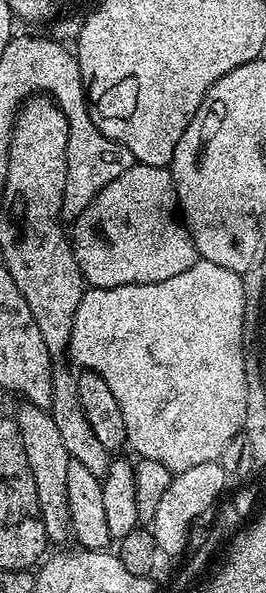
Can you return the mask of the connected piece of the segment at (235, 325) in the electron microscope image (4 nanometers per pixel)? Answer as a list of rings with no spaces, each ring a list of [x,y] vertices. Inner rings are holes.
[[[201,258],[191,268],[184,270],[184,274],[168,278],[168,282],[129,284],[115,288],[87,287],[80,298],[80,306],[76,306],[76,318],[72,318],[72,338],[68,355],[79,369],[99,372],[104,379],[110,381],[112,394],[116,394],[116,402],[120,402],[120,414],[124,414],[126,444],[134,447],[139,457],[152,458],[152,462],[161,462],[162,465],[168,466],[172,474],[177,474],[188,470],[188,466],[200,466],[200,462],[221,461],[224,446],[228,446],[230,439],[243,431],[245,398],[248,393],[246,385],[248,353],[242,345],[242,335],[246,332],[246,309],[248,303],[241,275],[224,266],[216,266],[216,262],[208,262]]]

